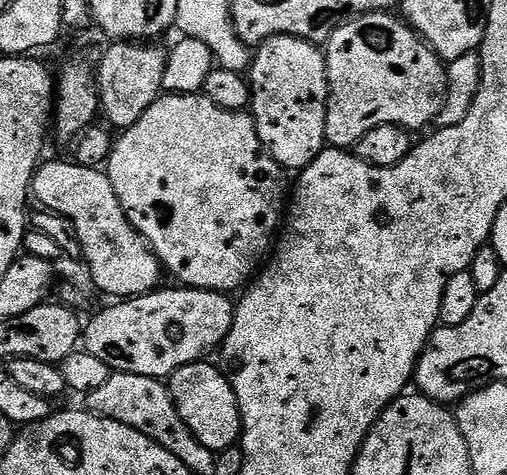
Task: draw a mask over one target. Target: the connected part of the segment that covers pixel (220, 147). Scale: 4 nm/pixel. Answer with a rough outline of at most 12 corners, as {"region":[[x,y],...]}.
{"region":[[163,95],[105,172],[183,287],[228,295],[280,232],[255,118]]}

